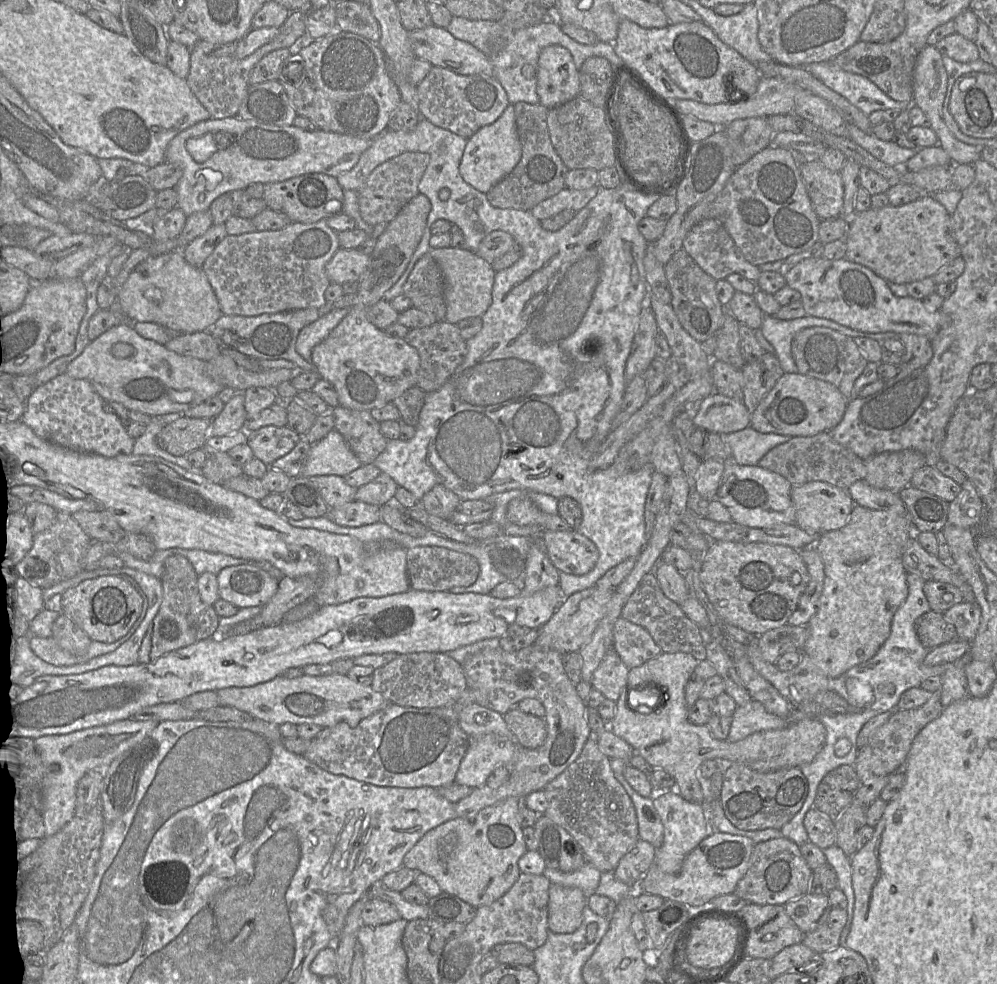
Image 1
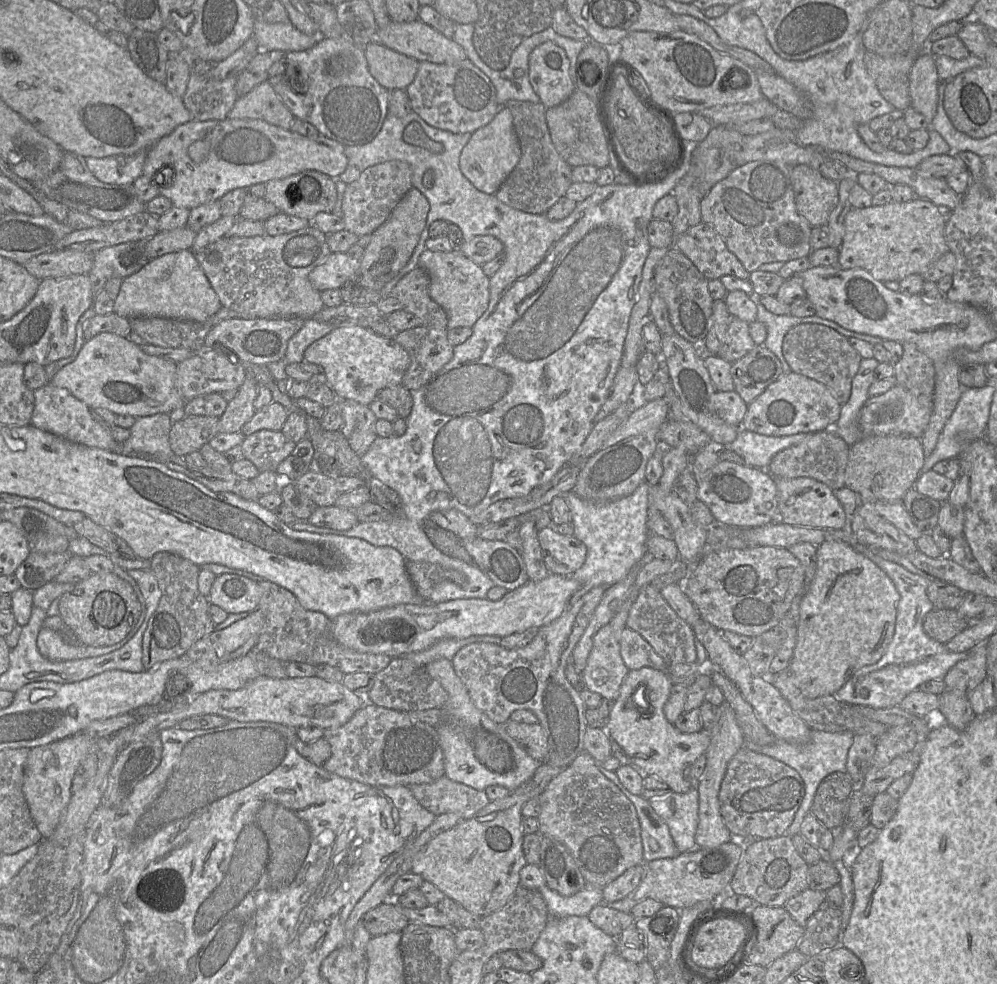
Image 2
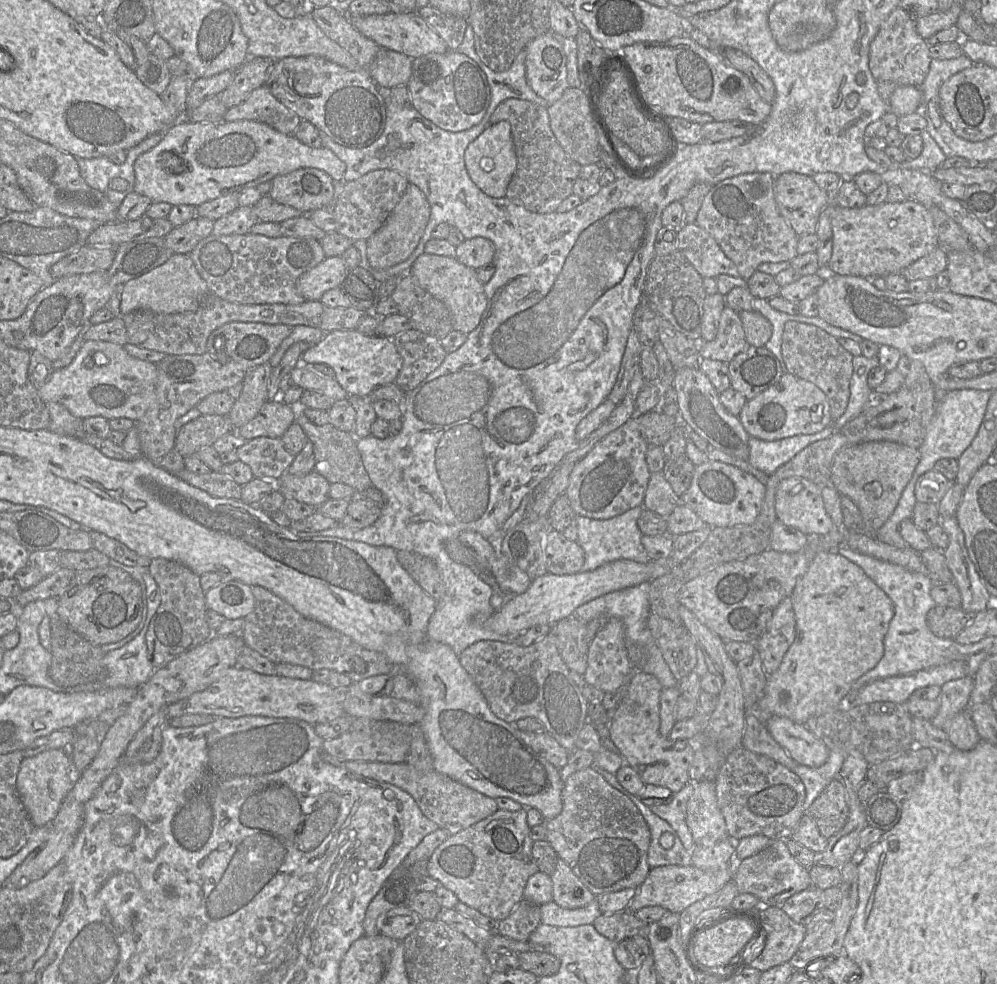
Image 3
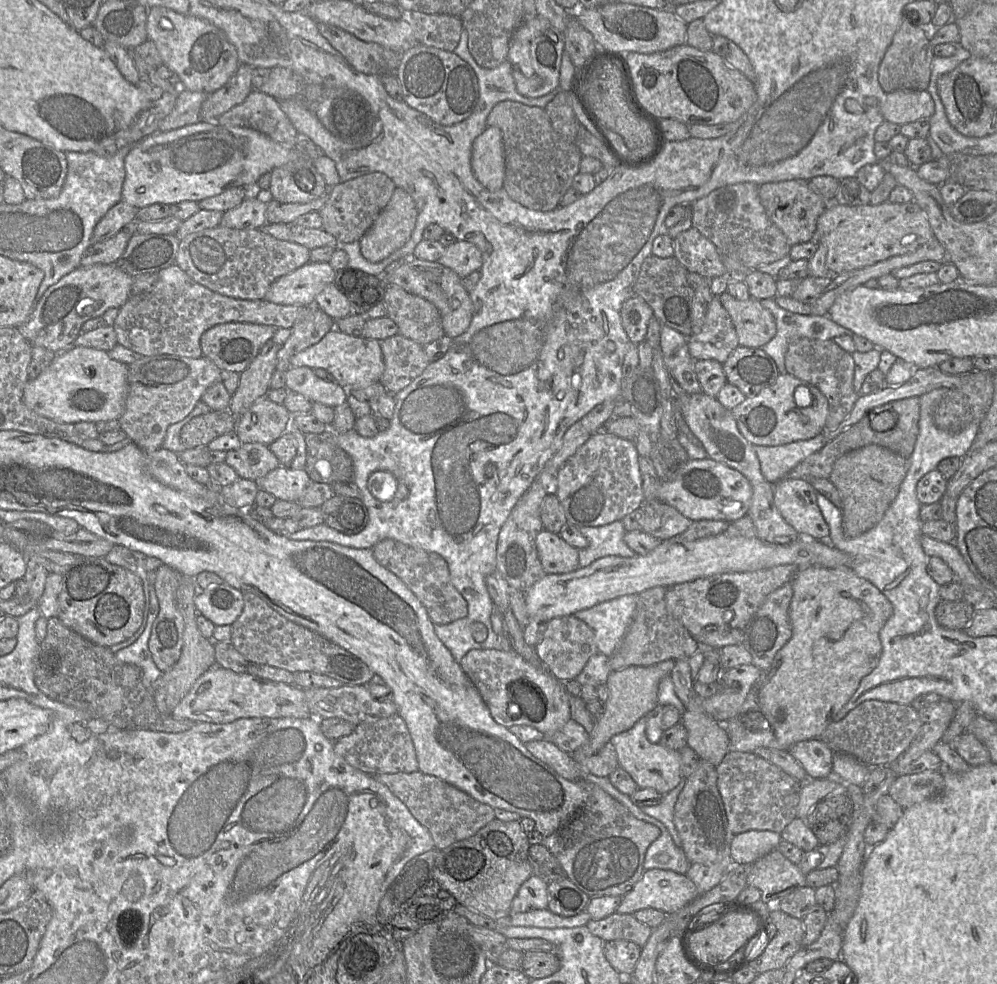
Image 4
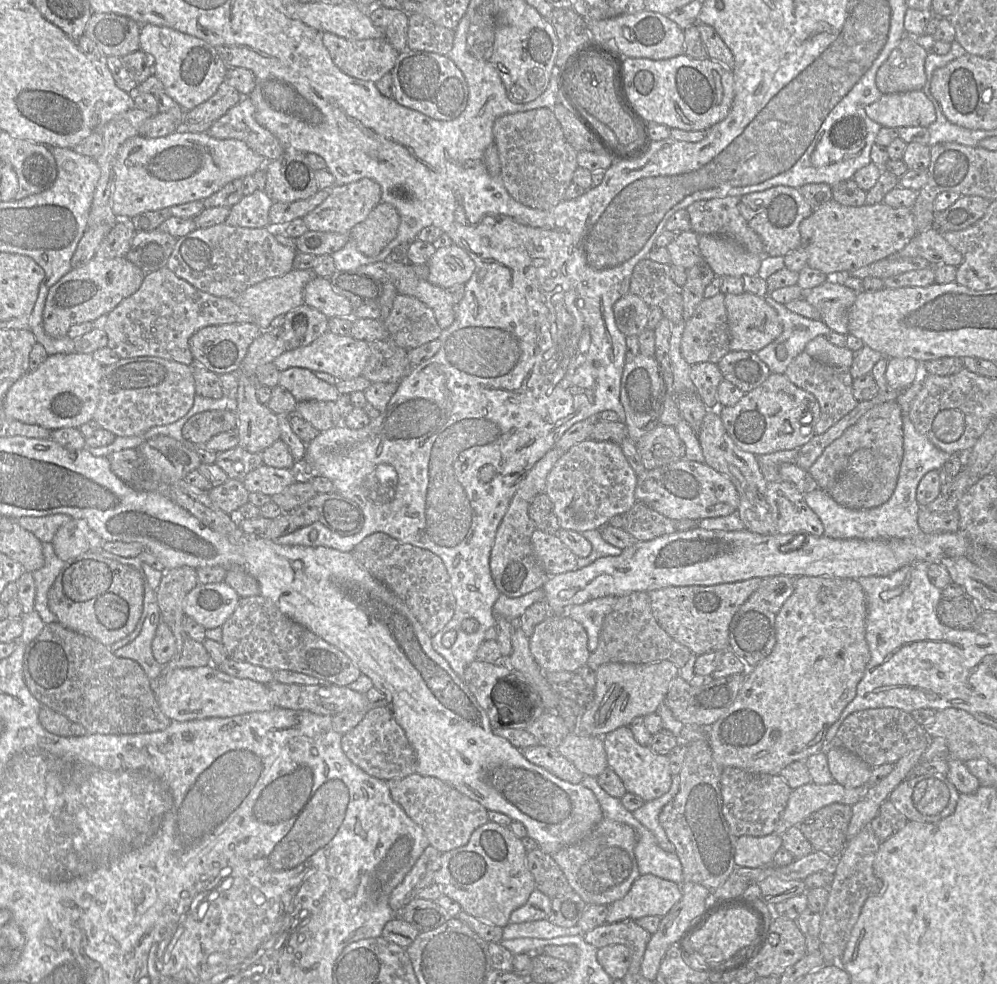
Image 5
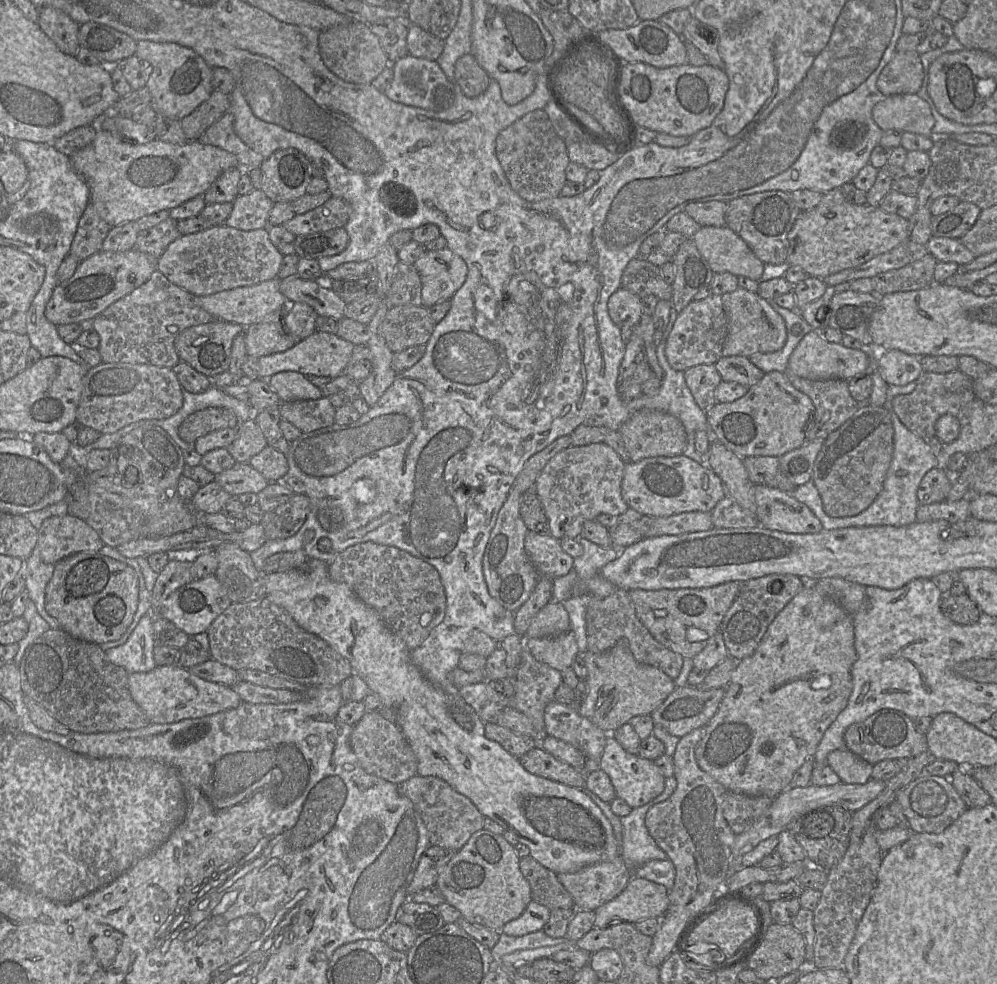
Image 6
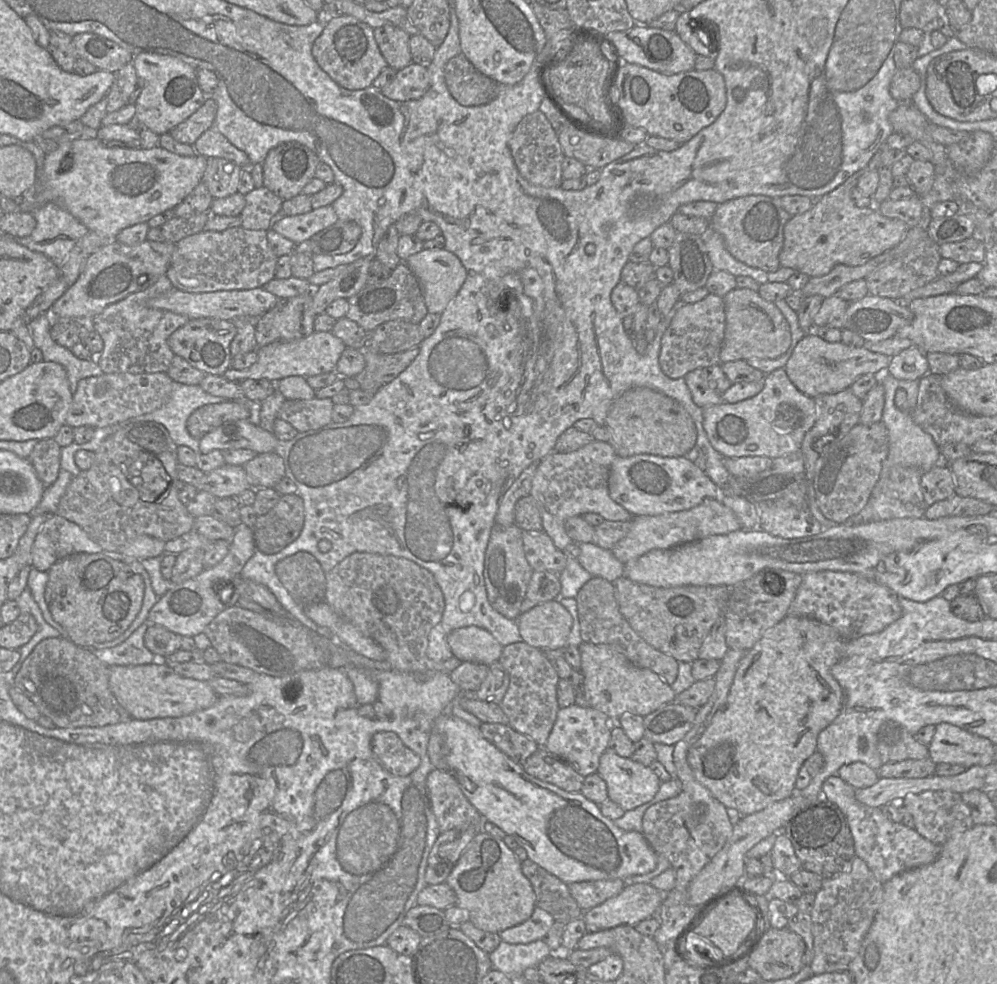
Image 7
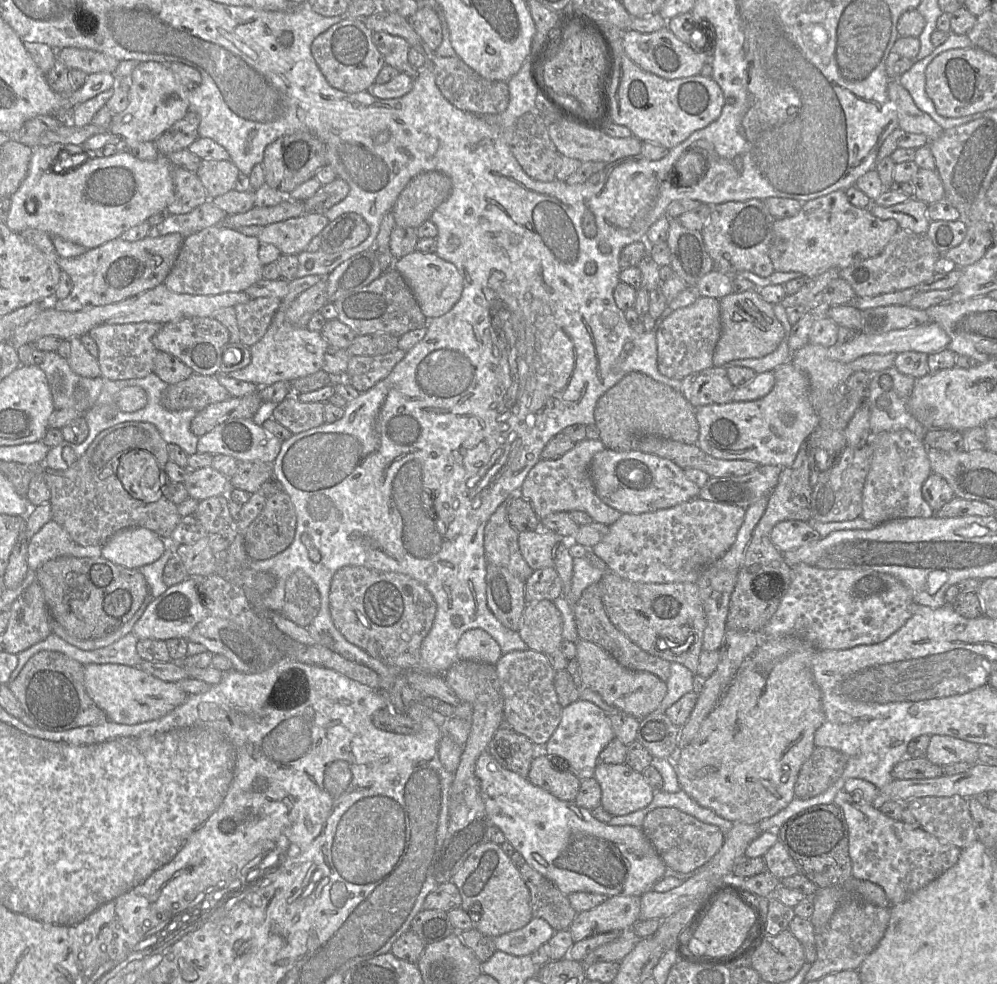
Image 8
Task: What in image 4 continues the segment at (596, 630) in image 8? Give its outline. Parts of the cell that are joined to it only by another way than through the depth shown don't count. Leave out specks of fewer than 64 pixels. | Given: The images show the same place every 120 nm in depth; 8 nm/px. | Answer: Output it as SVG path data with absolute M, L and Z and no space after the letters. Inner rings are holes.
M663 586L647 589L637 595L636 609L631 624L617 651L609 656L611 671L630 666L649 666L665 660L689 659L699 644L687 629L667 610Z

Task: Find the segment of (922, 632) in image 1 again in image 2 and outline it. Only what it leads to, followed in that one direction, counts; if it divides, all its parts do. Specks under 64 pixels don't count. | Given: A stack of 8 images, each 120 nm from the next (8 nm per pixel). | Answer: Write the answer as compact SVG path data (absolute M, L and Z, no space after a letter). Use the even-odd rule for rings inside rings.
M933 609L925 616L923 629L931 639L946 644L966 629L971 622L961 616L957 609Z

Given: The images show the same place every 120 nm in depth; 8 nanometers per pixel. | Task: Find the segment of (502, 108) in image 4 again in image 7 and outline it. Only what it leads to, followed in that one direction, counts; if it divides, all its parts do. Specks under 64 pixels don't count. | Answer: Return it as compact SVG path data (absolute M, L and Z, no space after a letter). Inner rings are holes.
M537 110L526 115L517 125L509 140L509 148L515 165L529 183L544 187L559 187L563 181L562 162L565 158L557 131L555 131L546 116Z

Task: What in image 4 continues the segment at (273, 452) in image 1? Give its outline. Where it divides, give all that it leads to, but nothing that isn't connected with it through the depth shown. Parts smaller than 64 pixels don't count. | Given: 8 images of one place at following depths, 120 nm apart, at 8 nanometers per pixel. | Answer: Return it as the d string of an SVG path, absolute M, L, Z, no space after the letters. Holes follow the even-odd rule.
M242 443L238 449L227 451L225 463L232 467L241 479L257 481L280 466L277 457L262 443Z

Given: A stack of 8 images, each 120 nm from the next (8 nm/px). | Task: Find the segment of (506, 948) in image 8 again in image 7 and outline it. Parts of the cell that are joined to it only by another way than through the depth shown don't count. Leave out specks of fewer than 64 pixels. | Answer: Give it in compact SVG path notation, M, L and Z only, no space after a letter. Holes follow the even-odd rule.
M535 907L526 921L501 931L501 941L509 944L527 944L542 940L554 923L553 917L545 910Z

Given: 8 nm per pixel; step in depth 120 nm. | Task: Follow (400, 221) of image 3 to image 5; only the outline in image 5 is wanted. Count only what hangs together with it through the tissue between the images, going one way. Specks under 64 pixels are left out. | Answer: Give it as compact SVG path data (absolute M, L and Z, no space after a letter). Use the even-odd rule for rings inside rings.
M380 202L367 216L350 231L350 238L355 242L358 250L366 256L376 256L395 238L400 224L397 210L388 203Z

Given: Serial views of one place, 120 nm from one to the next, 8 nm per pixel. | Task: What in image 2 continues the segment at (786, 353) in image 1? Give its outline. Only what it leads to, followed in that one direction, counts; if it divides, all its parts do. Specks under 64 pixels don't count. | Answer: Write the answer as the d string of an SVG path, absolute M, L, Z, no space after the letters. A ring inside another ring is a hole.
M751 294L751 298L756 303L757 306L757 320L765 324L767 328L767 337L763 343L763 346L768 348L773 353L777 353L779 361L782 365L782 370L784 373L789 374L792 372L790 366L786 362L783 352L782 344L786 333L794 326L804 323L814 323L822 324L824 326L830 327L847 338L856 338L864 340L868 343L882 344L883 340L879 337L870 336L867 334L854 332L843 328L836 322L828 319L823 319L817 315L808 317L795 317L790 314L777 315L768 311L763 304L760 302L761 295Z

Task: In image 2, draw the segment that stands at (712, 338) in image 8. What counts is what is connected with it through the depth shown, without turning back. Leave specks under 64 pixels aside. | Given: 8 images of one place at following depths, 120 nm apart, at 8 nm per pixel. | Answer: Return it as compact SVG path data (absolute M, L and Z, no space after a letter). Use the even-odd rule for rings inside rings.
M731 315L725 342L716 356L732 363L745 356L755 346L749 333L749 323Z

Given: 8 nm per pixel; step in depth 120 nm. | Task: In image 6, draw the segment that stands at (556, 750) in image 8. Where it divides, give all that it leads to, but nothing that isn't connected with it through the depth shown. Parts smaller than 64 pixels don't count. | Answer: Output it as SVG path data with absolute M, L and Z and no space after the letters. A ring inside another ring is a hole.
M550 702L544 713L546 733L582 752L585 757L584 773L600 768L600 760L610 733L601 730L571 706Z

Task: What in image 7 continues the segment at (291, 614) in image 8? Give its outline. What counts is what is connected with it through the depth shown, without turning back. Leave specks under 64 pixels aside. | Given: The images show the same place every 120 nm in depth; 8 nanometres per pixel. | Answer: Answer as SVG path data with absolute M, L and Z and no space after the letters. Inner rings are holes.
M300 551L280 560L276 574L296 602L304 607L325 600L326 573L310 553Z

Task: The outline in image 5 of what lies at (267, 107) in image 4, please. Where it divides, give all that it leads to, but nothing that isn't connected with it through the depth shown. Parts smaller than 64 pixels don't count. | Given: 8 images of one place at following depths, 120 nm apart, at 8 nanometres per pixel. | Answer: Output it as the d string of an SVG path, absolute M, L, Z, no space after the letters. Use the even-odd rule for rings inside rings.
M248 96L231 107L206 132L218 139L243 141L266 162L280 158L286 151L280 141L256 121L255 106Z

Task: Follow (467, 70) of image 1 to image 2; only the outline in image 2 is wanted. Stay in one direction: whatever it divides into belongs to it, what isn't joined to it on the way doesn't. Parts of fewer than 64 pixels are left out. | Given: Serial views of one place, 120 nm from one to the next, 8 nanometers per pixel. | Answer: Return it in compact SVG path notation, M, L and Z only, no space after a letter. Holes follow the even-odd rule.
M419 19L405 23L390 21L386 27L377 30L376 41L418 62L428 61L435 64L451 65L467 59L463 48L459 44L453 39L446 38L443 34Z

